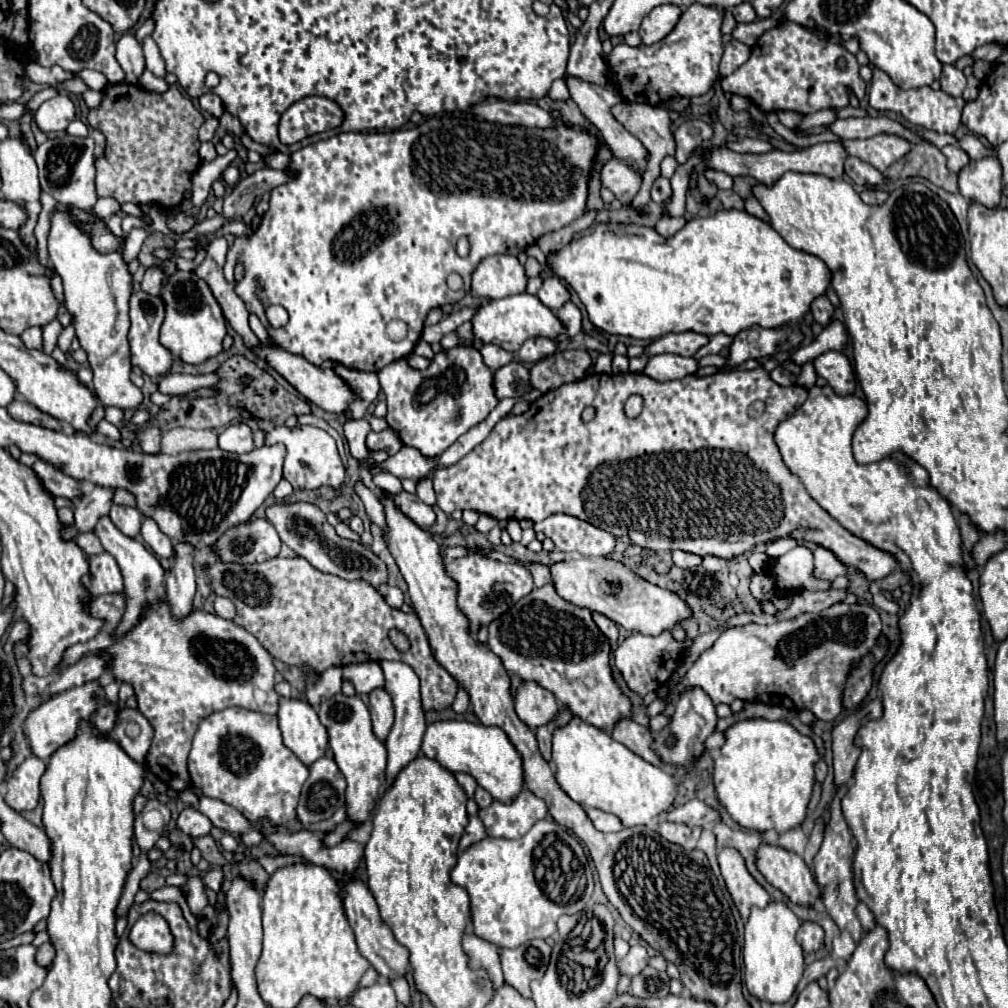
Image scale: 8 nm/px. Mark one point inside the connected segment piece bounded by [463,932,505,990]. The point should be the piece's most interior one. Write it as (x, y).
(482, 954)

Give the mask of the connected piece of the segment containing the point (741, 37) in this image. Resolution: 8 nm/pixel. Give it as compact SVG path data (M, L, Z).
M763 18L763 20L755 20L755 22L749 22L749 24L737 24L735 30L731 32L731 36L747 46L753 46L757 42L757 38L769 30L777 26L777 20L775 18Z

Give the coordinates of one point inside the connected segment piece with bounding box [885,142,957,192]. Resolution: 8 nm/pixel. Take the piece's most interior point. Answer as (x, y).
(927, 161)

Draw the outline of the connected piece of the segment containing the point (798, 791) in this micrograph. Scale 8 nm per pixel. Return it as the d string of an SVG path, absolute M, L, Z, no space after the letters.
M739 720L733 726L729 726L725 732L725 742L721 746L721 754L715 758L713 766L713 782L717 796L725 810L747 830L775 830L775 832L787 832L791 828L801 826L805 820L807 804L811 800L811 790L815 784L815 764L819 760L817 748L813 740L801 732L797 732L791 724L777 720Z

